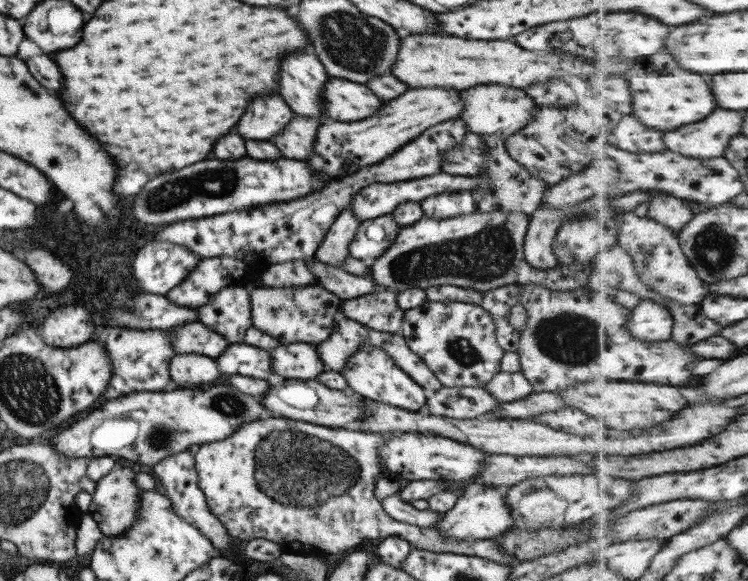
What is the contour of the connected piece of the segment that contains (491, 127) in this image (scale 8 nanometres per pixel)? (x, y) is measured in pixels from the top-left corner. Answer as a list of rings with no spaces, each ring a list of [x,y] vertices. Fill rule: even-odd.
[[[482,84],[482,86],[472,86],[470,90],[464,89],[460,93],[460,99],[464,101],[464,112],[462,121],[466,123],[466,129],[470,133],[486,135],[498,135],[505,140],[510,134],[516,134],[522,130],[536,112],[537,104],[524,89],[506,88],[502,84]]]

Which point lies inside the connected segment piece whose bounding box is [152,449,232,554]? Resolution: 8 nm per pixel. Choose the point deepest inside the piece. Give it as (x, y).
(177, 473)

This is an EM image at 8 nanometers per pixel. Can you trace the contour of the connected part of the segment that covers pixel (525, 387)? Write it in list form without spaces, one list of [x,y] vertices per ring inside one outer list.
[[[500,371],[483,386],[500,402],[522,400],[522,398],[526,398],[534,392],[532,384],[524,378],[520,371],[512,373]]]

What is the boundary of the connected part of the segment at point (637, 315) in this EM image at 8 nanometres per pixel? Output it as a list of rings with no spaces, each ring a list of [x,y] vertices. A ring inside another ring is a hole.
[[[653,300],[634,302],[629,327],[638,339],[644,341],[670,340],[675,328],[673,310],[667,304]]]

